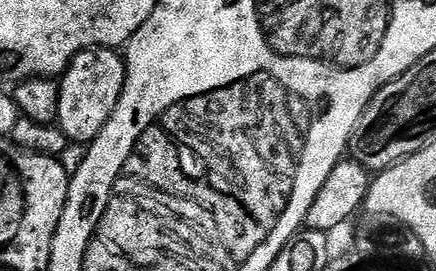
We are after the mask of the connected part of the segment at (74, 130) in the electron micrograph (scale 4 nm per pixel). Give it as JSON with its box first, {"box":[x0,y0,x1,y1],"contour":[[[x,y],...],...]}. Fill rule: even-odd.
{"box":[57,48,127,146],"contour":[[[90,48],[72,58],[71,64],[58,81],[59,119],[57,126],[67,135],[68,141],[75,140],[82,146],[101,134],[105,122],[113,114],[125,86],[127,66],[124,57],[114,48]]]}

